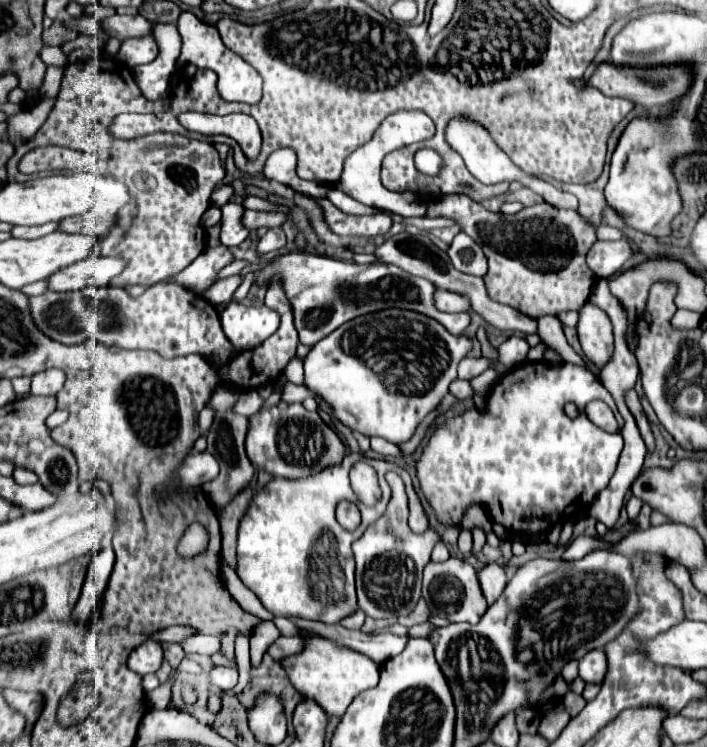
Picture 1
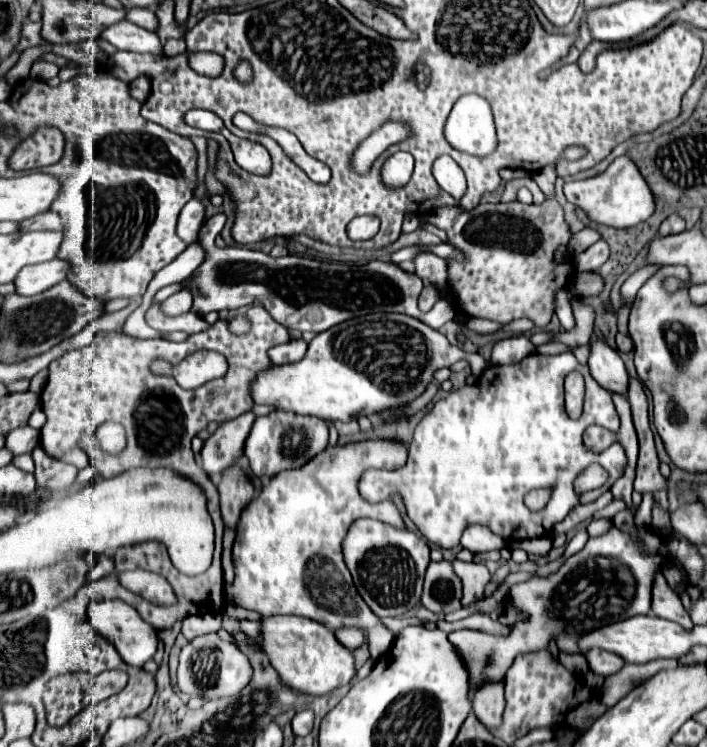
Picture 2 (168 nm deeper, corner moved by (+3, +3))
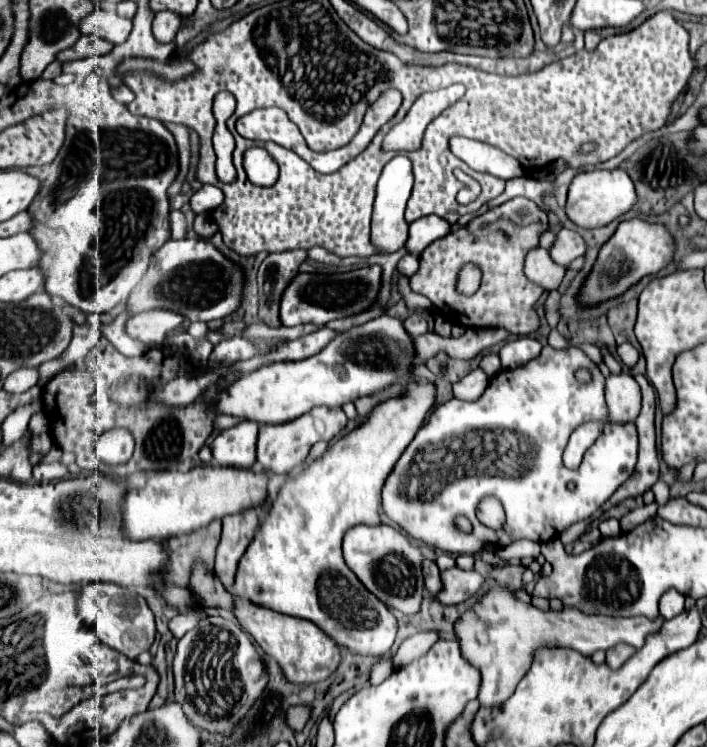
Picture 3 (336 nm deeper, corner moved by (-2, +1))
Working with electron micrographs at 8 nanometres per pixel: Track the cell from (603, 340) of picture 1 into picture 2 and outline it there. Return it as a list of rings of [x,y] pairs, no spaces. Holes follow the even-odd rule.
[[[603,340],[591,342],[589,370],[591,370],[591,376],[597,380],[597,384],[607,392],[627,394],[629,374],[625,370],[625,364],[619,352],[609,348]]]

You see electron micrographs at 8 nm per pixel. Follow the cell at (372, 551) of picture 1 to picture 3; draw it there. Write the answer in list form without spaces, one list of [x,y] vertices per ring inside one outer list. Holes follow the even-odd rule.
[[[380,524],[380,526],[354,526],[344,536],[344,560],[358,580],[388,608],[394,608],[402,614],[420,612],[420,604],[426,592],[422,562],[424,554],[416,548],[400,530]]]

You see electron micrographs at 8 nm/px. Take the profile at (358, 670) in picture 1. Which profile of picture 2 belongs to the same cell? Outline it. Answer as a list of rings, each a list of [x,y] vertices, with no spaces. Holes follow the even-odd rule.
[[[271,616],[261,618],[261,650],[267,654],[271,666],[277,670],[281,682],[297,692],[323,696],[347,684],[355,674],[353,654],[339,644],[333,632],[323,624],[301,616]]]

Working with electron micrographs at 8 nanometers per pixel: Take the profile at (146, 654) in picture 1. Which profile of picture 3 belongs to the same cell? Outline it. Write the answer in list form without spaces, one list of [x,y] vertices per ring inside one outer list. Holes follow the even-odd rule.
[[[92,582],[80,590],[78,614],[92,626],[94,634],[104,644],[108,644],[130,660],[136,660],[142,652],[150,650],[156,638],[154,614],[148,608],[146,600],[132,588],[124,588],[112,582]]]

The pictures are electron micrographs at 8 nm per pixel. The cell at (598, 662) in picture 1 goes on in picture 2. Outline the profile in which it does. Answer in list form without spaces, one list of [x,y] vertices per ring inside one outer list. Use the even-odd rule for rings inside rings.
[[[601,648],[589,650],[587,662],[589,662],[589,668],[595,674],[601,674],[601,676],[611,676],[611,674],[615,674],[617,670],[621,670],[625,666],[625,660],[621,656],[611,654],[607,650],[601,650]]]

